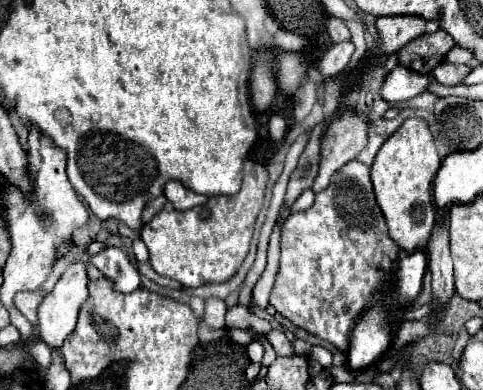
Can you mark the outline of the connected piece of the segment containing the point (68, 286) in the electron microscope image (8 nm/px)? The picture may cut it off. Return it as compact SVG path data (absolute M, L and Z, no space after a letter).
M80 260L80 262L72 264L62 274L62 278L56 282L54 290L42 300L42 304L38 308L38 334L48 346L60 346L64 342L64 338L70 336L70 332L76 326L80 306L88 298L88 288L86 288L86 284L88 284L88 264L90 264L88 260Z

